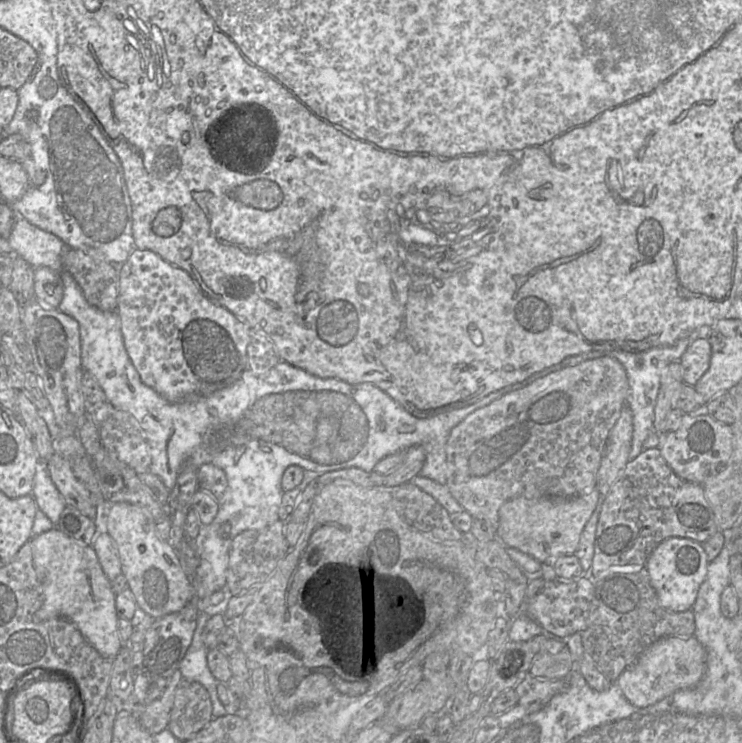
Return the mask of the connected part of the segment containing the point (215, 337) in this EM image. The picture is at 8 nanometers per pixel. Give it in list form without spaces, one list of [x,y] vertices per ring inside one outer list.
[[[135,249],[118,267],[117,314],[128,357],[141,381],[165,400],[176,403],[193,395],[209,394],[235,382],[247,368],[251,332],[226,308],[212,302],[190,275],[151,250]]]

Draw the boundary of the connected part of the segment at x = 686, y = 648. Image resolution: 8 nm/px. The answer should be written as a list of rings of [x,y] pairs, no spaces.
[[[663,637],[650,646],[615,681],[625,698],[634,706],[645,708],[663,700],[678,690],[697,685],[706,670],[707,652],[694,637]]]

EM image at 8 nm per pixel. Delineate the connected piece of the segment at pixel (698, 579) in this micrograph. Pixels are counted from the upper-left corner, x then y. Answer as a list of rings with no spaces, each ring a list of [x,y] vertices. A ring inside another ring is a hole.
[[[670,537],[655,547],[644,568],[661,607],[673,612],[685,612],[691,610],[695,603],[699,588],[707,576],[708,565],[709,560],[701,543],[683,537]]]

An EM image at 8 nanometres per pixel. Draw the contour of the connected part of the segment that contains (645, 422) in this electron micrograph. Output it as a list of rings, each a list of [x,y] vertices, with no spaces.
[[[681,339],[673,345],[652,347],[644,351],[624,351],[620,349],[592,350],[563,359],[560,363],[550,366],[549,373],[604,356],[615,358],[624,366],[629,382],[627,405],[632,411],[633,416],[632,446],[629,453],[629,460],[632,460],[641,453],[644,441],[648,438],[651,432],[655,432],[653,426],[654,409],[664,370],[671,362],[680,360],[690,344],[691,343],[688,340]]]

